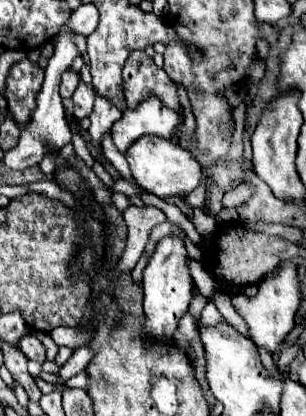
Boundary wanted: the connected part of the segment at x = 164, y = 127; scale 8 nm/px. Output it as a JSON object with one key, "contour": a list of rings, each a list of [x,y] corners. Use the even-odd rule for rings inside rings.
{"contour":[[[148,97],[136,109],[126,109],[122,119],[112,125],[112,141],[124,155],[134,141],[144,135],[156,135],[170,139],[174,127],[180,123],[180,115],[168,109],[160,99]]]}

